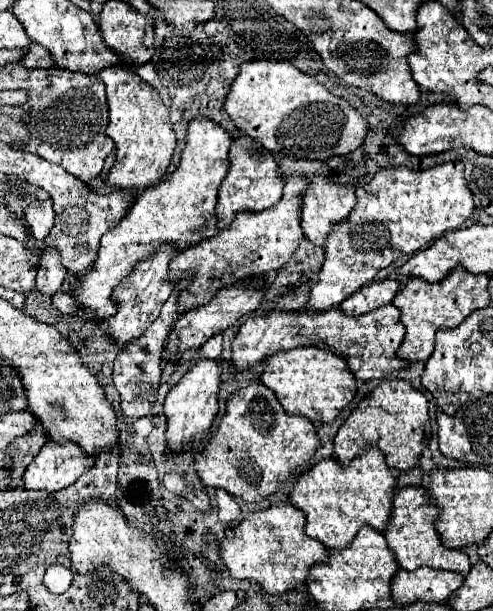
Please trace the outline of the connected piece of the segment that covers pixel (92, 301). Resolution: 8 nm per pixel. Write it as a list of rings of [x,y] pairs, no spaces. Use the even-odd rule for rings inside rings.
[[[195,118],[189,124],[187,146],[183,150],[179,168],[167,180],[147,188],[135,198],[127,216],[115,228],[103,234],[95,264],[91,264],[87,274],[77,276],[73,290],[69,290],[79,304],[79,310],[87,312],[89,320],[103,320],[115,314],[115,300],[111,298],[113,290],[133,270],[133,266],[147,258],[159,244],[173,242],[179,248],[187,248],[215,236],[215,202],[221,180],[229,170],[227,152],[231,140],[231,134],[209,118]]]

